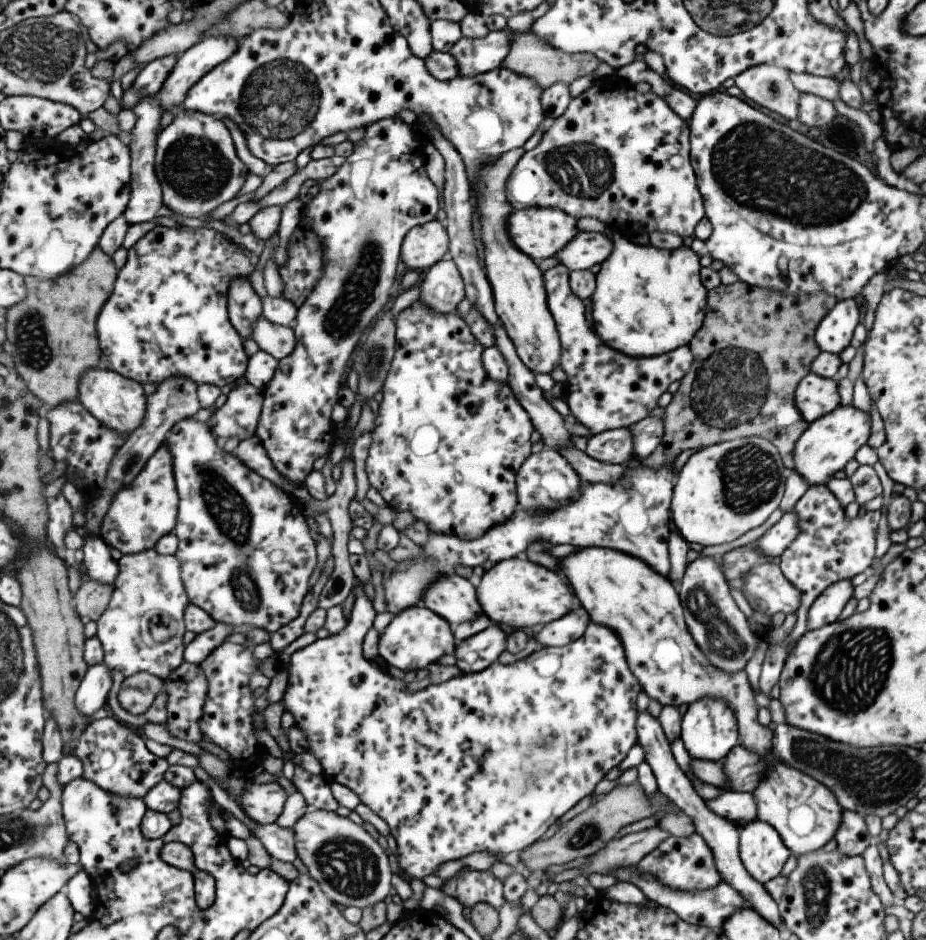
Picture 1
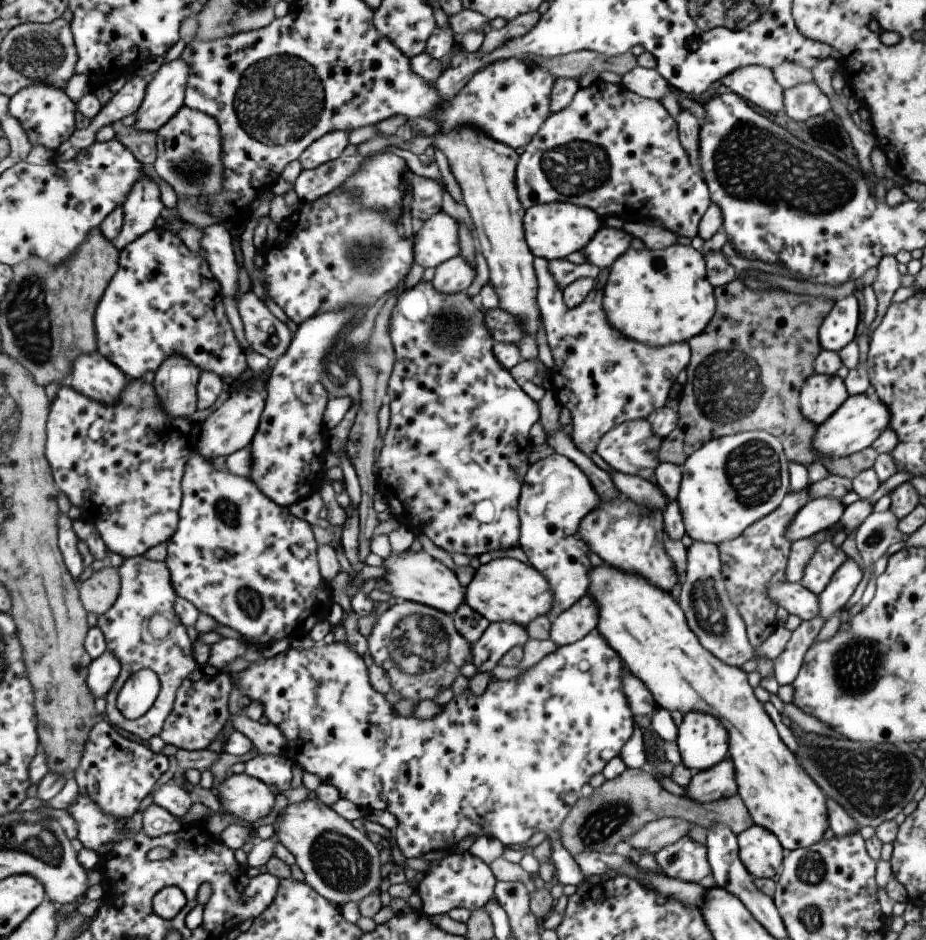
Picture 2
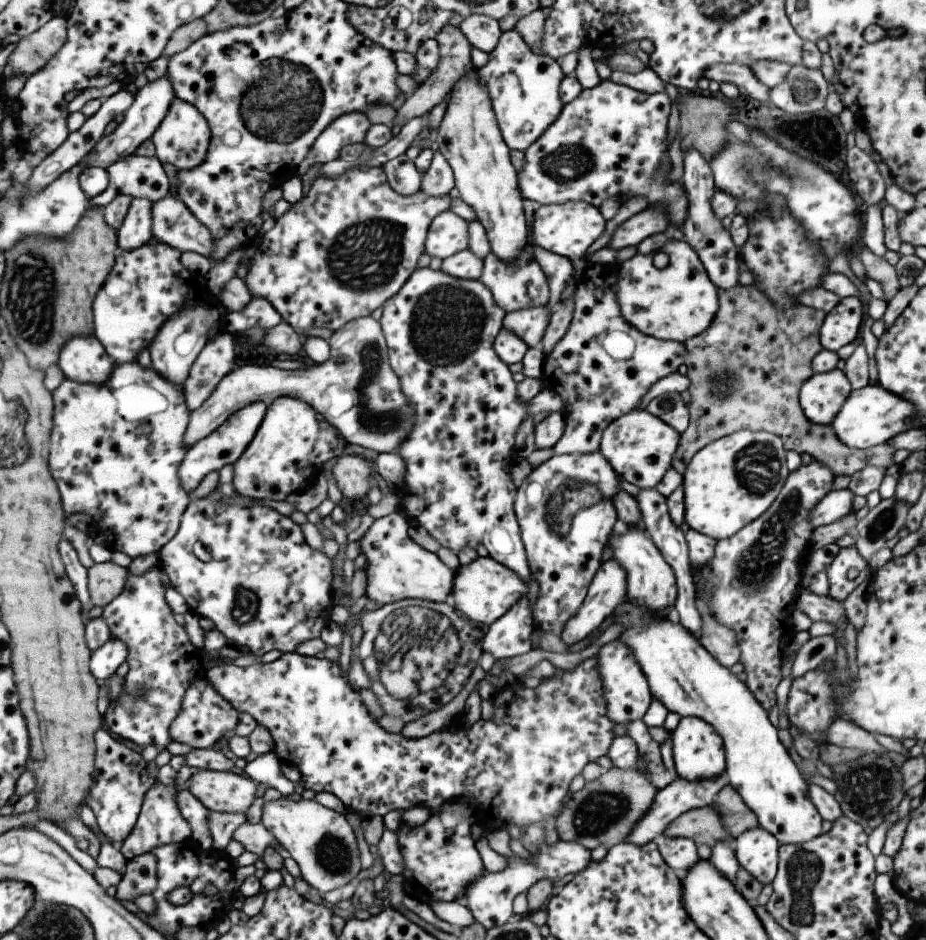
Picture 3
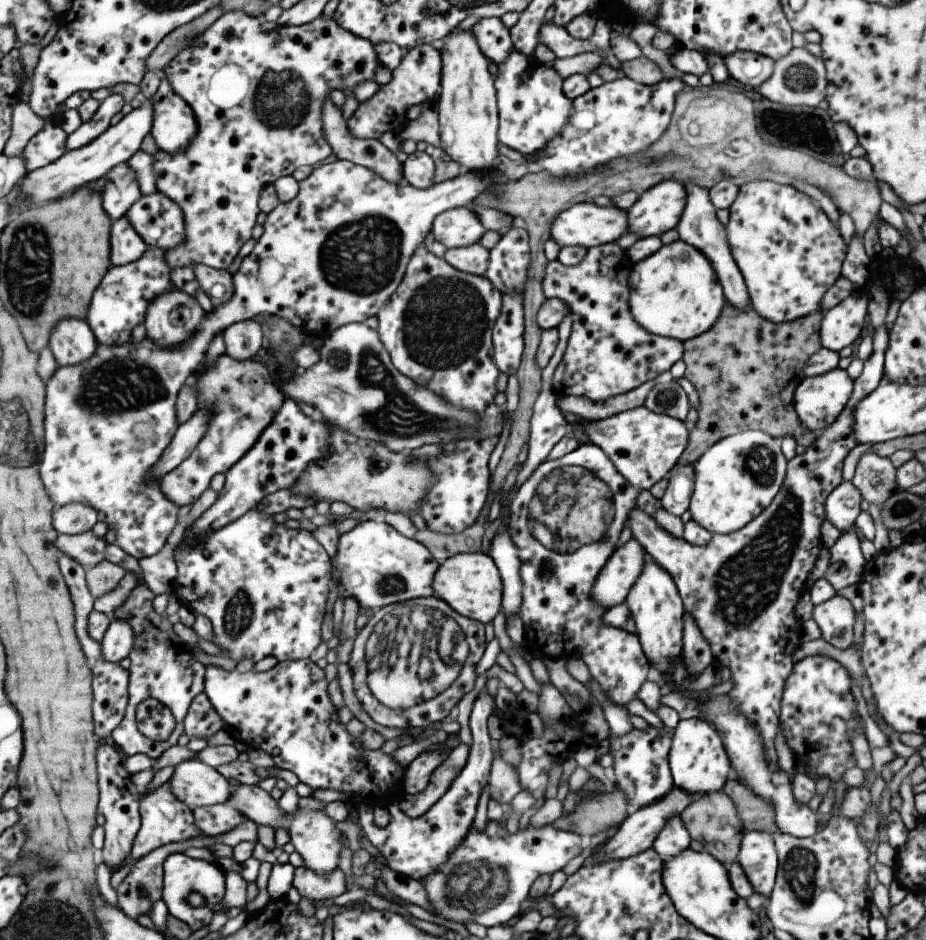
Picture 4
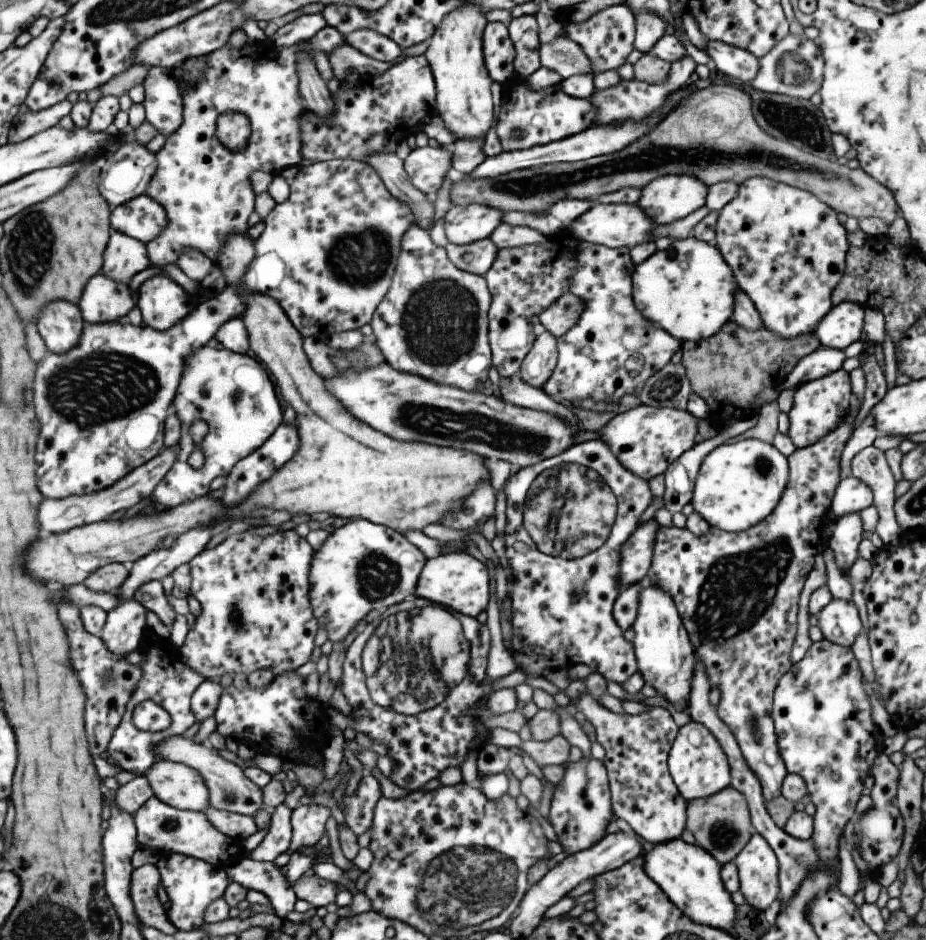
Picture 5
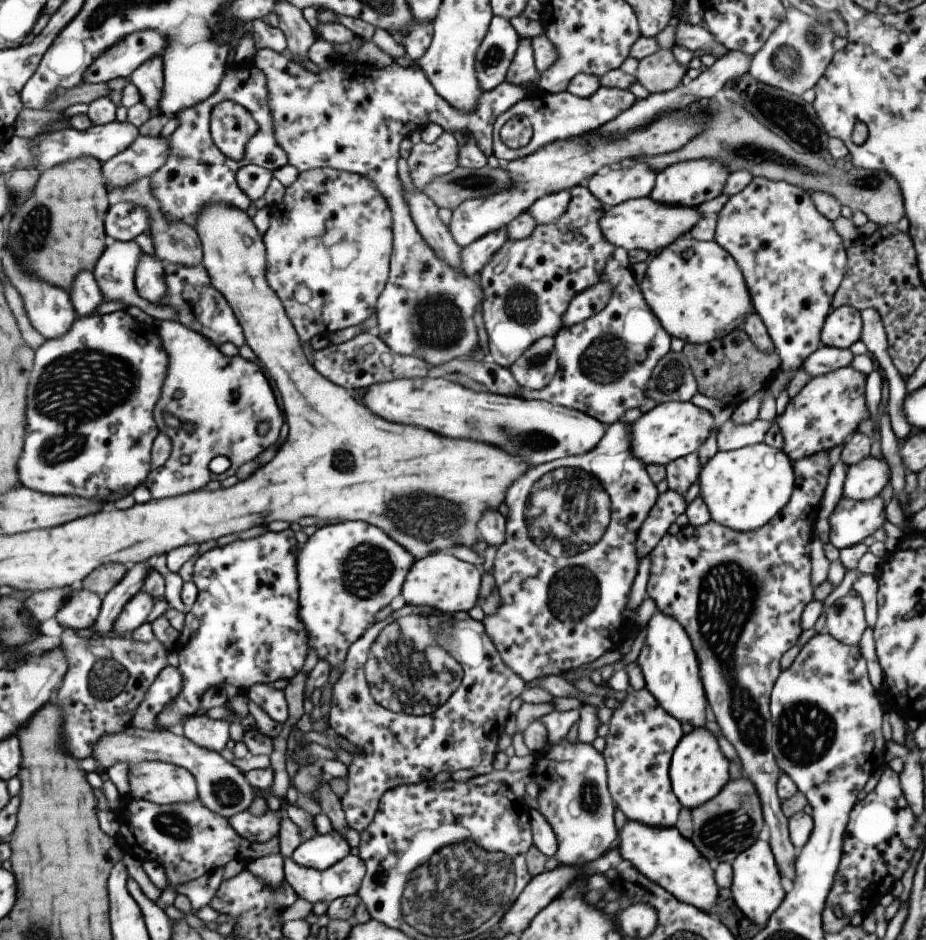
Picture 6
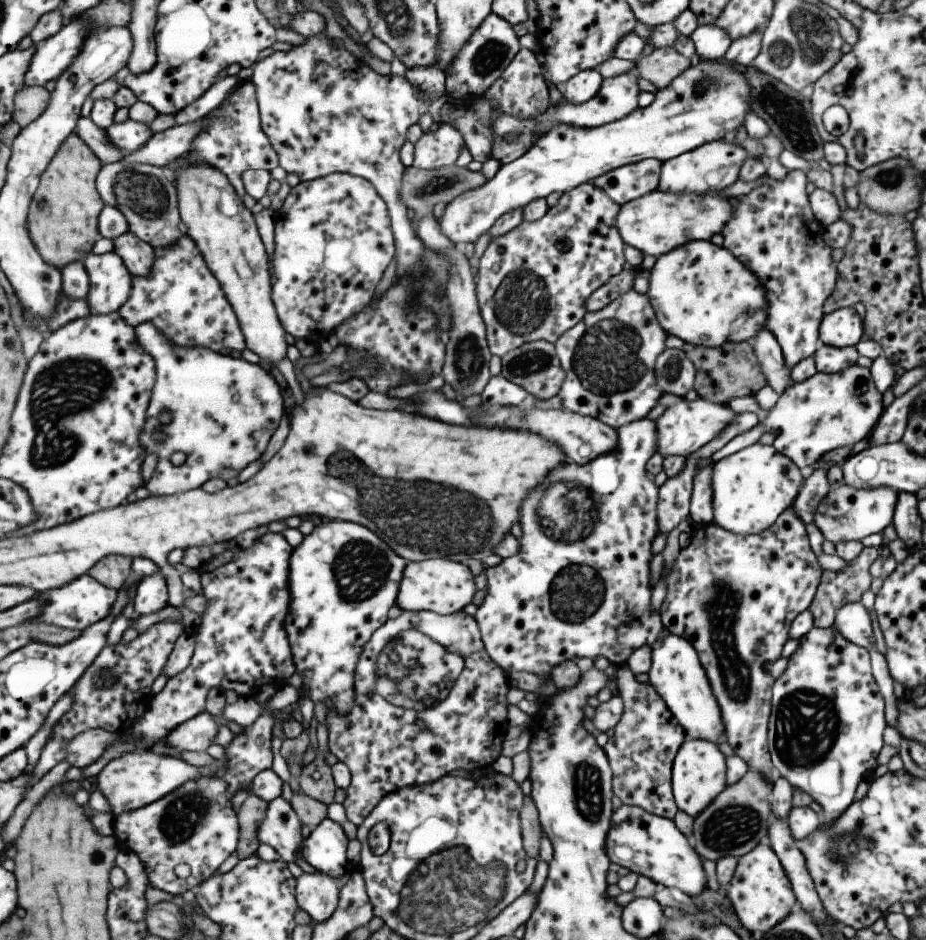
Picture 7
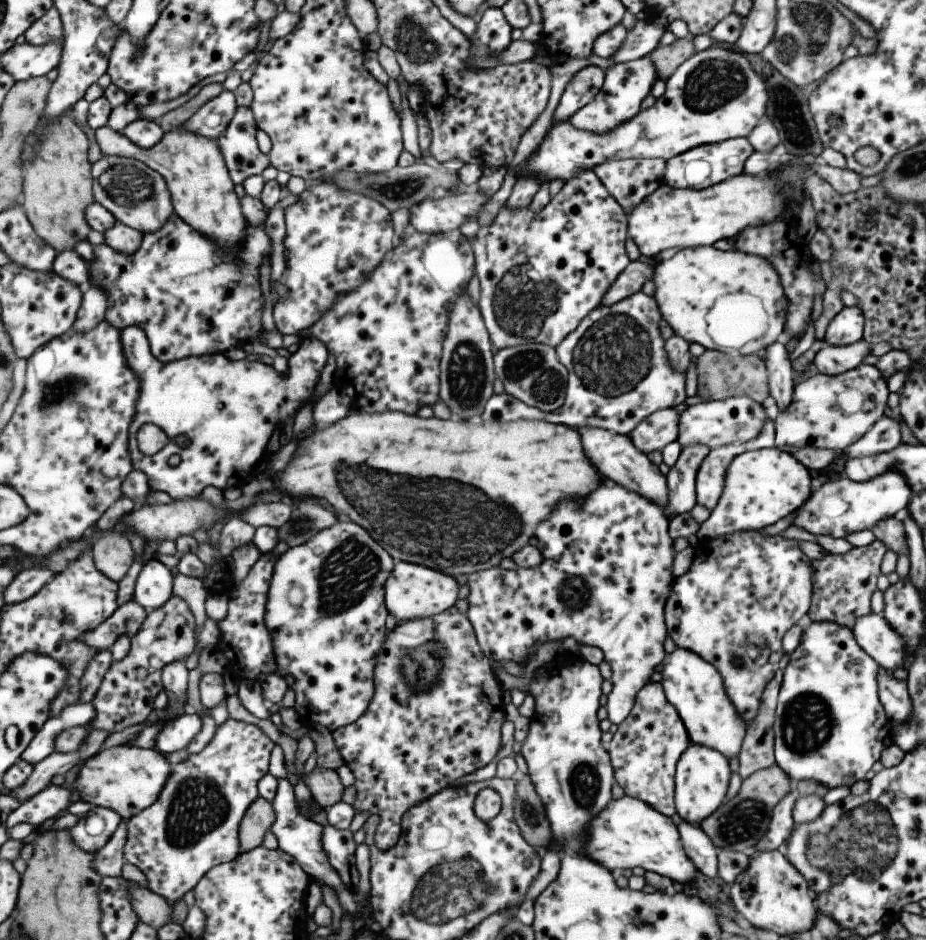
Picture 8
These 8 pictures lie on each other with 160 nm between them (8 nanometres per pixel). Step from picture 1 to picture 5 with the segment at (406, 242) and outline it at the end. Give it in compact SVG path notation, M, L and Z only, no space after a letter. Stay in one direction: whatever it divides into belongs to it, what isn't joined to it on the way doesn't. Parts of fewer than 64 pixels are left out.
M477 203L453 205L443 217L446 239L454 245L466 245L487 238L502 222L504 214L495 207Z

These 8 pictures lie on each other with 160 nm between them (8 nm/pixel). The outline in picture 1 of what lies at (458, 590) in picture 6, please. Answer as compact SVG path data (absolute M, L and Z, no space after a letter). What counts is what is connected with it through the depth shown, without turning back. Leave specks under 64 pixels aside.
M517 555L484 570L479 585L474 589L482 614L507 630L529 632L537 625L543 626L561 618L579 605L570 585L566 585L559 574Z

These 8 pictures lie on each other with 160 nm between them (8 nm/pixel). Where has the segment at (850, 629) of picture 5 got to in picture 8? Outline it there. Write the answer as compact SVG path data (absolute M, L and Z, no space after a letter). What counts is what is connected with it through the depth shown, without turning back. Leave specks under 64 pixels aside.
M871 612L860 617L856 620L851 632L859 648L867 656L870 656L879 667L883 667L888 672L892 672L894 668L906 668L904 664L906 662L906 644L904 638L899 636L897 631L889 626L889 623L880 613L875 614Z

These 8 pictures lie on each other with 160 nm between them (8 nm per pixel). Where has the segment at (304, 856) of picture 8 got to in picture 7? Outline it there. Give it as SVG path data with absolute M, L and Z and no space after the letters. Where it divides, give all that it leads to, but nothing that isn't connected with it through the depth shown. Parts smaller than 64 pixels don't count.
M279 795L268 802L265 818L257 829L257 840L271 846L279 860L294 863L297 857L302 858L301 826L289 801Z

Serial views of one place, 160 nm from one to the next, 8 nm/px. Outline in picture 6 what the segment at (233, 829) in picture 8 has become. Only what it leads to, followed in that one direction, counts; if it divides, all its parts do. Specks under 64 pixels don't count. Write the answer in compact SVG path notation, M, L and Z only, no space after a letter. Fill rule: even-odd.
M254 684L245 692L248 700L256 704L275 722L283 724L286 721L288 710L284 699L284 692L275 689L272 685ZM198 798L188 803L154 805L141 799L127 799L117 810L119 820L118 834L141 857L155 860L162 866L166 883L158 901L160 909L169 906L177 898L176 886L195 880L215 867L223 867L231 860L243 863L278 852L278 840L272 838L266 843L250 844L241 838L224 816L211 812Z

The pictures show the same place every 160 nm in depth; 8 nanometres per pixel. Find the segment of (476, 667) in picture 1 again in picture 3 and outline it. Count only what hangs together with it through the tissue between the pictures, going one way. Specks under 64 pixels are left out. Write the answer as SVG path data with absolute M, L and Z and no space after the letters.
M521 595L503 616L488 626L481 641L482 650L489 652L495 659L525 654L532 649L532 629L527 597Z

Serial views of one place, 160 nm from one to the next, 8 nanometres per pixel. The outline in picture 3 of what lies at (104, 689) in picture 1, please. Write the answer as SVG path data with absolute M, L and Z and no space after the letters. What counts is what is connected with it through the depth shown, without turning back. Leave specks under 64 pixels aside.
M114 636L101 645L99 650L92 654L90 667L99 682L112 675L117 666L126 660L127 645Z

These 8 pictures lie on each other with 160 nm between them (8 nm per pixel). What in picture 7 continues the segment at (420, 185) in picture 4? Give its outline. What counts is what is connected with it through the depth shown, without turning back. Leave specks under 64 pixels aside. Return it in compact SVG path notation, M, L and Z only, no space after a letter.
M439 123L437 125L437 129L433 133L423 133L414 144L411 165L420 169L435 169L453 165L454 160L458 157L458 152L466 146L462 139L462 134L456 128L453 128L453 125L447 123Z

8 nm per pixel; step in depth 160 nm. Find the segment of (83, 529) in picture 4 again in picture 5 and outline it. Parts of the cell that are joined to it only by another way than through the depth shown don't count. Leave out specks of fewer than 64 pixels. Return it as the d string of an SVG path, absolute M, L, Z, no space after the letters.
M178 444L173 449L165 449L160 455L155 455L147 463L130 470L124 477L99 492L73 495L62 499L44 497L38 508L38 525L41 532L43 534L62 533L72 528L96 523L111 516L113 512L117 512L121 508L127 509L133 504L137 504L141 498L151 496L157 482L166 473L170 464L173 464L177 451Z

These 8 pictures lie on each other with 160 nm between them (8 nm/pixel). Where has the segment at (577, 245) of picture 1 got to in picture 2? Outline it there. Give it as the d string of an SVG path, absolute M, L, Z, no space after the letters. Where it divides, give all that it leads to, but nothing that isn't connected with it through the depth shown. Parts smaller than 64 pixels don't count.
M601 226L582 248L585 262L600 269L610 267L629 248L632 238L625 227L618 229Z

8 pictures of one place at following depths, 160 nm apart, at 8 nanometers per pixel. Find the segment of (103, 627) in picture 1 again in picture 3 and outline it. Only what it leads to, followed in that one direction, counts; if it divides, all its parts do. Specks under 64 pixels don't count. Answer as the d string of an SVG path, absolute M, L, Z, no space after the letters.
M151 568L139 576L128 575L124 590L101 611L112 636L127 645L128 664L124 692L106 708L105 729L111 736L117 734L137 748L166 748L172 741L168 728L179 712L184 692L204 672L201 650L189 640L184 626L173 619L164 601L167 587L167 575L159 568Z

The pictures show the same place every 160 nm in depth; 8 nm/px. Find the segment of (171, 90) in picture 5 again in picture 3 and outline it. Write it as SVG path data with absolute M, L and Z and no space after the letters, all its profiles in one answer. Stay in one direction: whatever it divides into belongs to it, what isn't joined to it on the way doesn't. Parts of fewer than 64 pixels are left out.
M173 97L164 118L161 119L156 131L153 132L150 141L154 146L153 156L157 157L160 163L172 164L179 170L192 169L204 161L209 137L210 130L201 113L192 104Z

